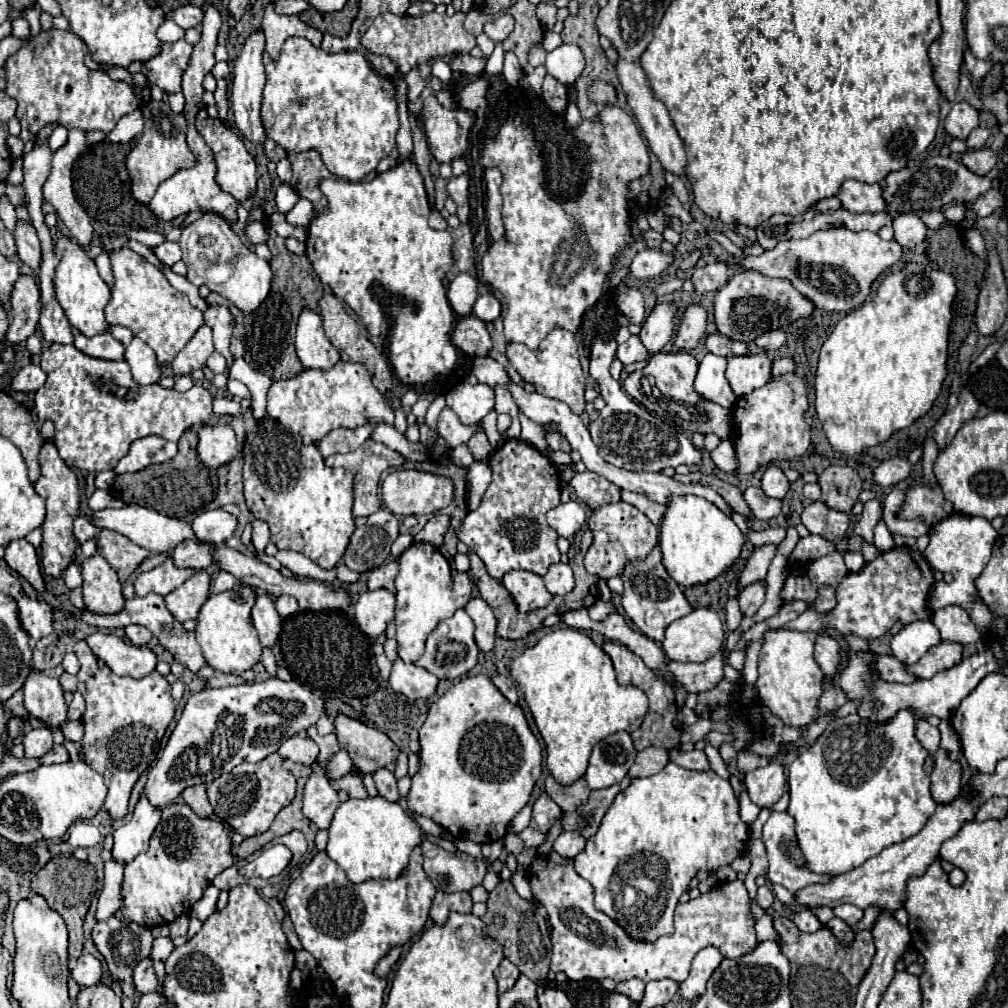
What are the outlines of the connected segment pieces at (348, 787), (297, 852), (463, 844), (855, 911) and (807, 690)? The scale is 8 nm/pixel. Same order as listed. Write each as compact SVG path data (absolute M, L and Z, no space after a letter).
M350 773L350 780L335 780L329 779L331 785L337 789L337 791L345 791L349 793L351 797L367 797L367 791L363 787L362 779L359 775Z
M291 831L291 833L287 833L287 835L281 835L281 837L275 838L263 849L271 847L271 845L277 843L283 843L283 845L287 845L287 847L291 850L291 865L300 865L303 855L307 852L307 841L305 837L303 837L303 833L301 833L301 831Z
M461 839L458 840L456 844L459 851L463 853L467 853L468 855L471 855L475 857L476 859L480 859L484 862L486 862L482 851L481 851L481 845L477 844L469 839Z
M845 903L845 905L835 907L835 917L839 917L839 919L847 921L849 925L855 925L855 923L859 923L859 921L861 921L861 917L863 917L863 909L859 909L859 907L855 907L855 905Z
M769 629L763 635L759 653L759 679L757 691L761 701L791 727L811 725L817 713L817 699L821 695L823 671L813 659L815 631L793 631L793 629Z

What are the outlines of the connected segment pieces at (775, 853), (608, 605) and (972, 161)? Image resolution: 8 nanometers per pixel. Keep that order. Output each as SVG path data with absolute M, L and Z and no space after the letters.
M771 811L767 823L763 825L763 843L767 847L767 861L769 867L765 871L765 875L759 875L756 878L757 886L762 886L767 881L771 881L773 885L779 883L783 885L791 895L797 895L797 891L801 891L807 885L815 885L815 883L829 883L833 879L833 875L819 875L807 869L807 863L803 859L803 853L797 845L797 837L795 837L795 819L787 813L787 811Z
M599 601L599 603L593 603L593 605L589 607L589 617L591 617L593 621L603 621L613 609L615 609L615 607L613 607L611 601Z
M975 149L975 151L965 151L961 155L961 163L977 173L977 175L987 175L995 163L997 163L997 155L991 151L991 149Z

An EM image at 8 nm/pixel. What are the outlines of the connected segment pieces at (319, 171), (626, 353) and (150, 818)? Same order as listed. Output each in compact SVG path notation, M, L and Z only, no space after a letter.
M309 149L287 157L291 159L291 167L293 167L293 177L289 185L299 197L309 199L315 211L323 211L327 205L327 199L323 199L323 193L319 191L317 185L319 185L319 179L332 178L333 175L323 165L319 153L315 149Z
M631 335L625 343L619 345L617 349L617 359L623 363L623 365L629 365L629 363L635 363L635 361L647 361L649 359L649 351L645 349L645 345L641 343L639 335Z
M141 797L133 811L133 817L113 833L113 859L127 865L139 853L145 853L149 847L149 839L159 823L159 815L161 809L151 807L151 803L145 797Z

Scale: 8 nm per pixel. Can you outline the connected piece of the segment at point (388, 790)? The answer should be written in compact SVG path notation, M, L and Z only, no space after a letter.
M377 769L373 773L373 781L377 785L377 791L381 797L385 797L387 801L399 801L399 793L397 793L397 779L391 771L387 769Z

